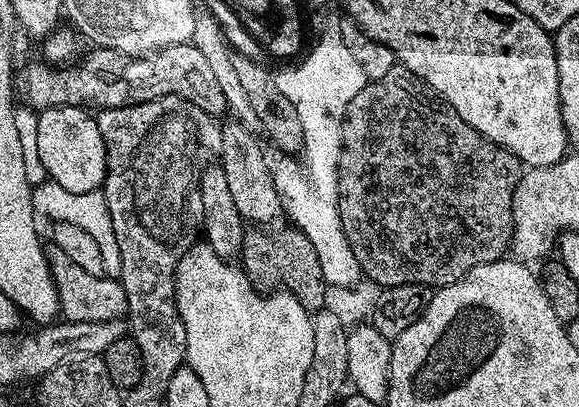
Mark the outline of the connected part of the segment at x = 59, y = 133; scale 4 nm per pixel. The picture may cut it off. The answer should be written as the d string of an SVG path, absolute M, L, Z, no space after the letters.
M51 107L35 118L36 159L57 183L57 188L70 193L101 190L106 177L106 145L95 118L82 107Z

